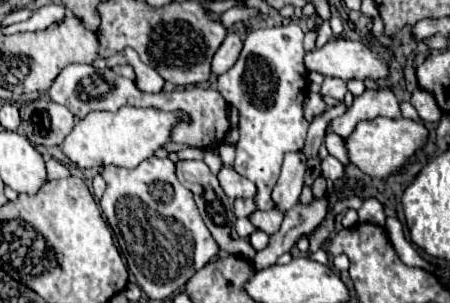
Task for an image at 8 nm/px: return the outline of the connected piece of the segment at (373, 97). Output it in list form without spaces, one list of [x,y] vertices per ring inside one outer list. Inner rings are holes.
[[[366,89],[364,95],[354,97],[354,105],[342,117],[332,119],[332,129],[346,139],[354,131],[356,123],[376,117],[402,117],[400,103],[390,89]]]

